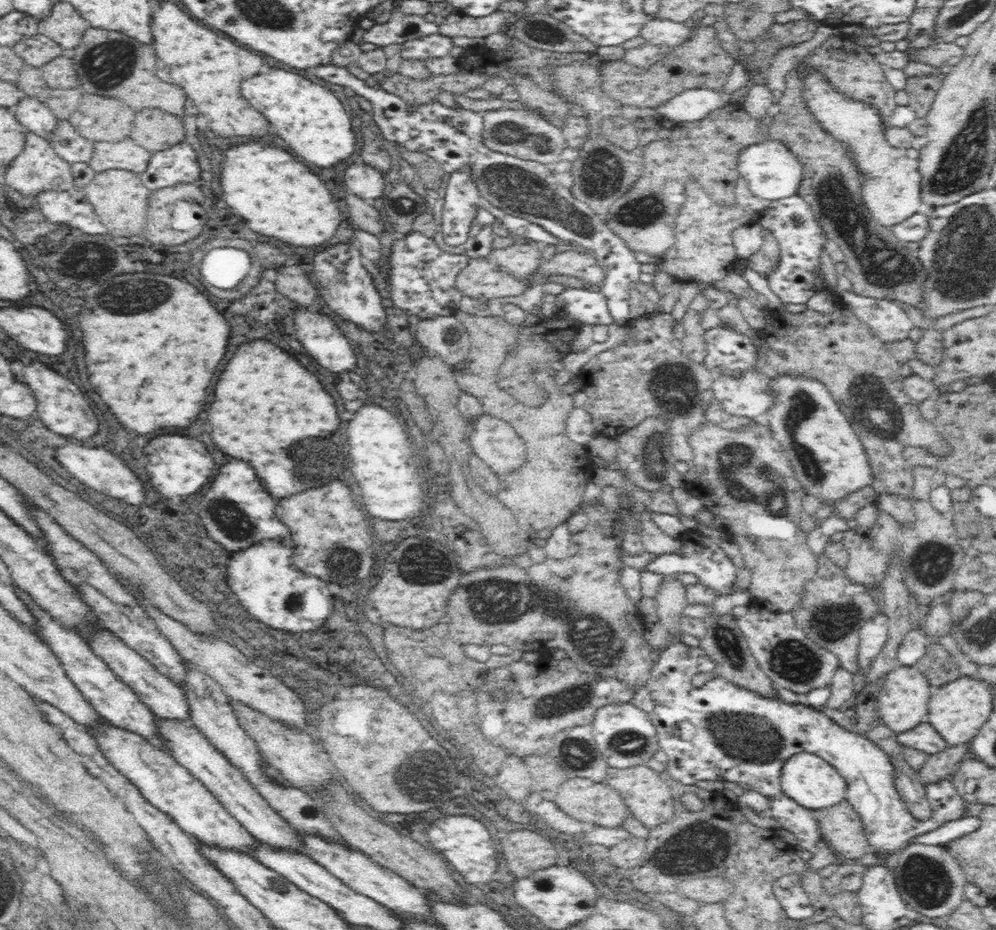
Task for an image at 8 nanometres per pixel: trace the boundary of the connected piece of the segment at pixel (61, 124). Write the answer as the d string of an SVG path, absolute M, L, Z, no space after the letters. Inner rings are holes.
M59 120L57 129L49 135L48 141L66 162L89 163L92 160L92 141L83 138L68 120Z

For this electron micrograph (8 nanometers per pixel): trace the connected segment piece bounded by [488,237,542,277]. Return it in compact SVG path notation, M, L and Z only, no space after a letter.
M514 237L514 244L502 250L491 250L488 258L496 258L495 264L508 266L517 276L526 276L539 268L542 261L541 246L536 242Z

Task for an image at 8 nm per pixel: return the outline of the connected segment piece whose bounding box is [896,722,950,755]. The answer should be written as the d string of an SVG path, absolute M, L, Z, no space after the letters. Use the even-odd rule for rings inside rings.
M927 722L918 724L918 727L904 733L897 738L902 746L916 748L916 750L927 752L929 755L939 753L948 749L950 745L942 738L932 724Z

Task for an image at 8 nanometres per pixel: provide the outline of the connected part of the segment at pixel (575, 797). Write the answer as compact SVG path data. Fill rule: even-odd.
M574 778L558 790L556 804L564 812L578 820L590 820L606 828L621 826L622 822L632 818L625 800L619 792L606 782L594 782L592 779Z

